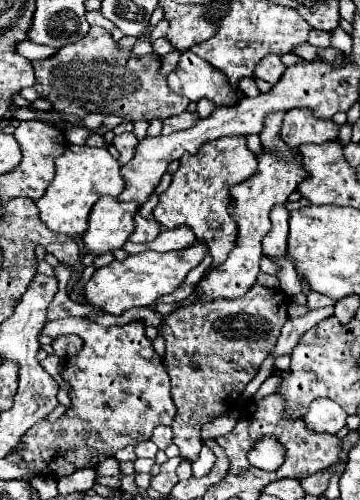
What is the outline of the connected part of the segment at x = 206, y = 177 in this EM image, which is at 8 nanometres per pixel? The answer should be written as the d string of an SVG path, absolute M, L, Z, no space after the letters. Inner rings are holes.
M220 137L204 143L198 153L184 153L180 159L178 171L172 175L170 187L160 195L158 205L154 207L154 219L166 227L188 225L196 239L206 241L212 255L212 267L224 263L228 253L236 245L238 225L230 215L232 195L230 189L236 183L250 179L258 171L256 155L246 147L246 137Z

